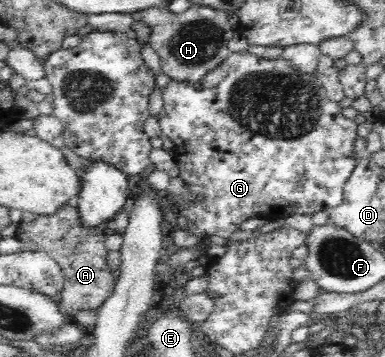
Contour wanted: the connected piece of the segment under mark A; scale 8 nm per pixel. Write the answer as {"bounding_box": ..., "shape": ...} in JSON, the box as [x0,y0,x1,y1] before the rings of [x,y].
{"bounding_box":[16,202,117,321],"shape":[[[66,202],[53,213],[37,215],[23,212],[17,225],[16,238],[21,252],[46,253],[57,262],[64,275],[61,291],[57,294],[57,307],[71,321],[83,310],[97,310],[115,293],[117,278],[111,275],[107,265],[105,237],[111,233],[111,220],[105,220],[94,226],[88,226],[81,220],[79,208],[74,202]]]}

